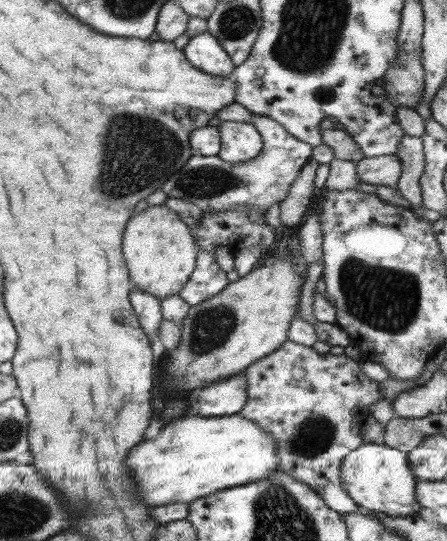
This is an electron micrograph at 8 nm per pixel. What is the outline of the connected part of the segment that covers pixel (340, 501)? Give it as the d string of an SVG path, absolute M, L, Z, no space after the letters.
M289 340L277 350L252 362L243 372L246 384L246 399L238 415L250 420L272 438L276 450L276 468L307 485L319 498L340 515L358 510L358 506L347 496L339 480L339 465L346 454L365 443L360 428L369 416L369 407L381 400L377 381L369 379L361 371L361 362L344 354L318 354L310 346Z

